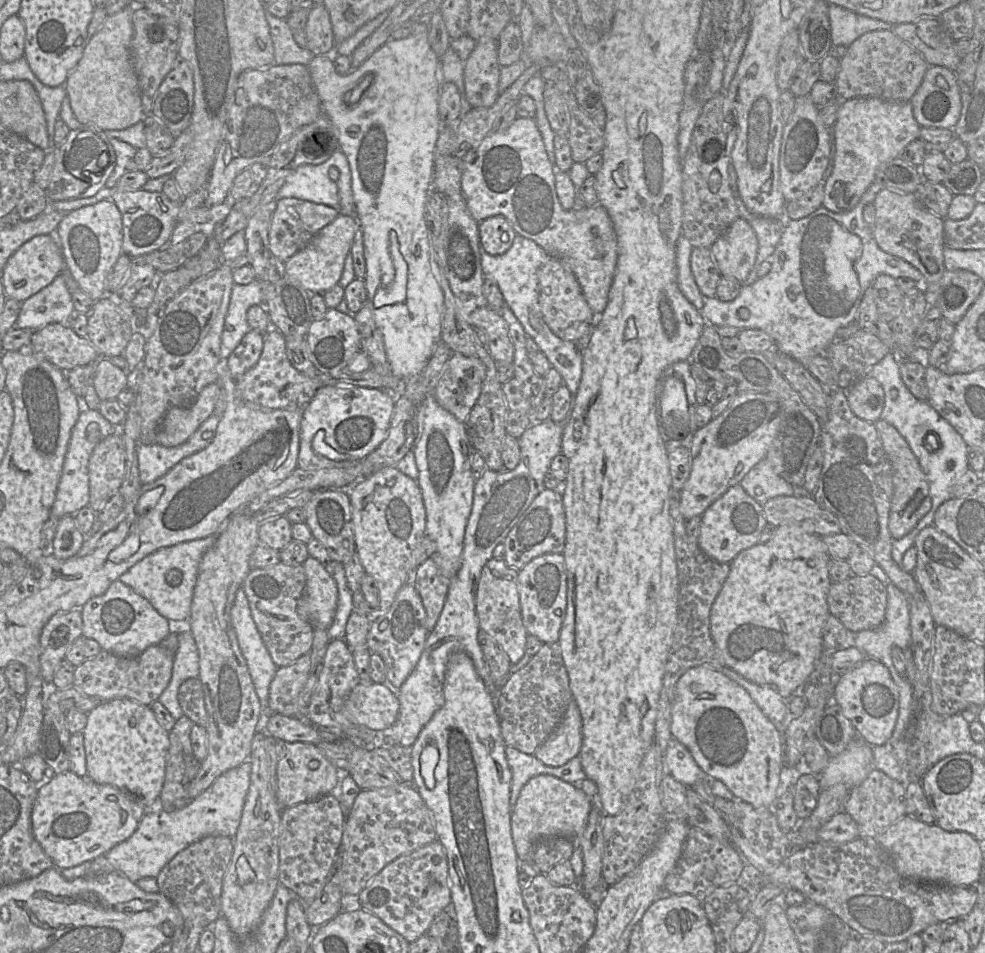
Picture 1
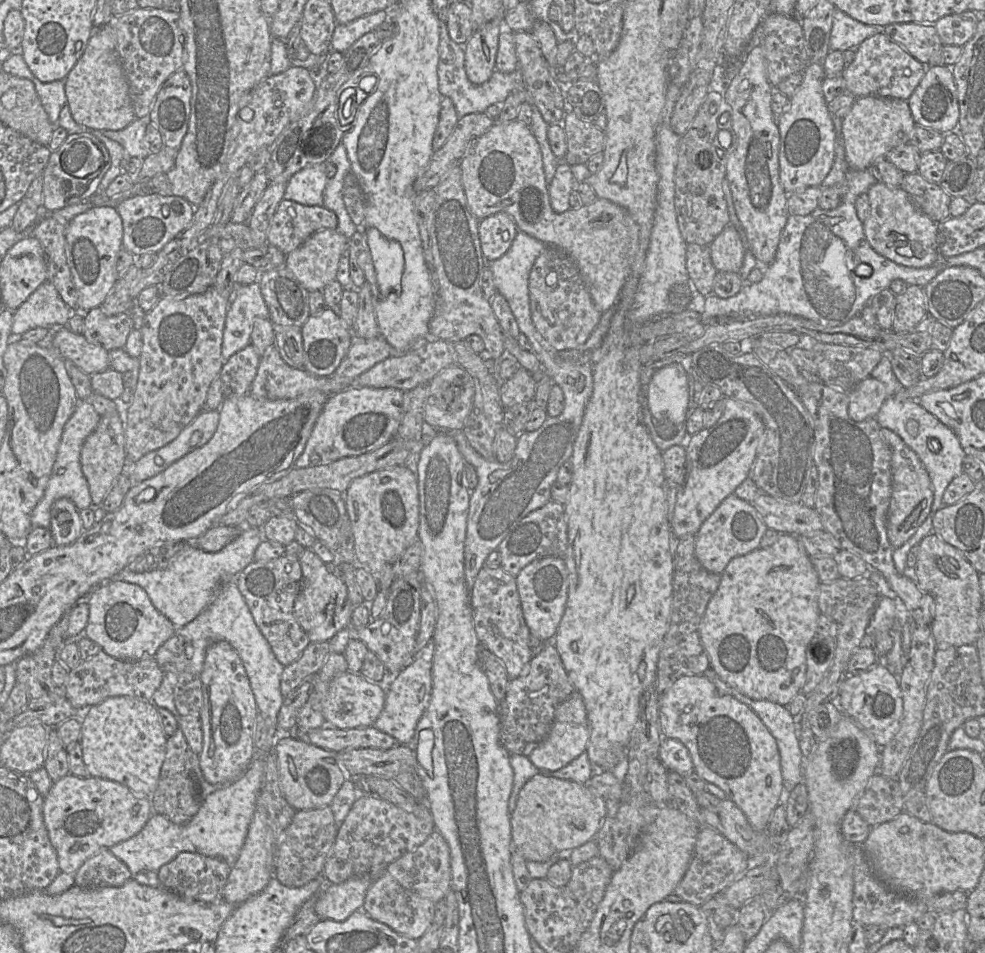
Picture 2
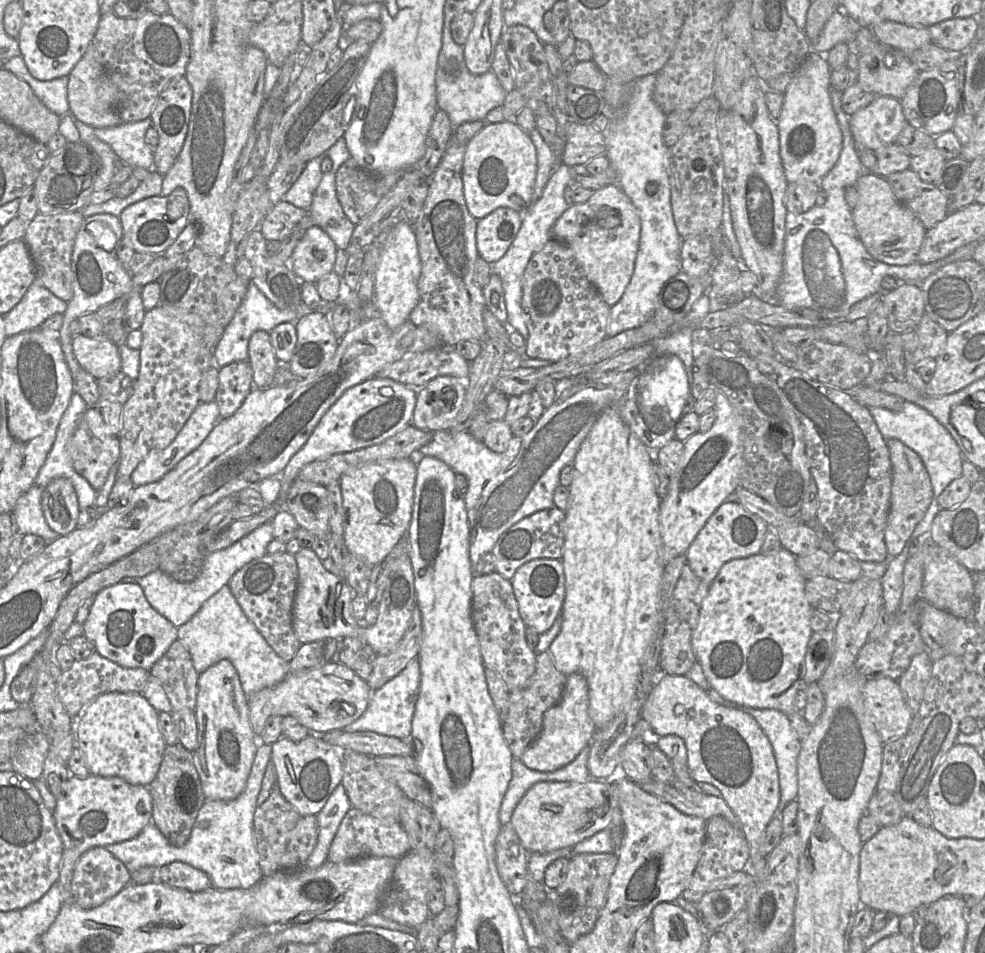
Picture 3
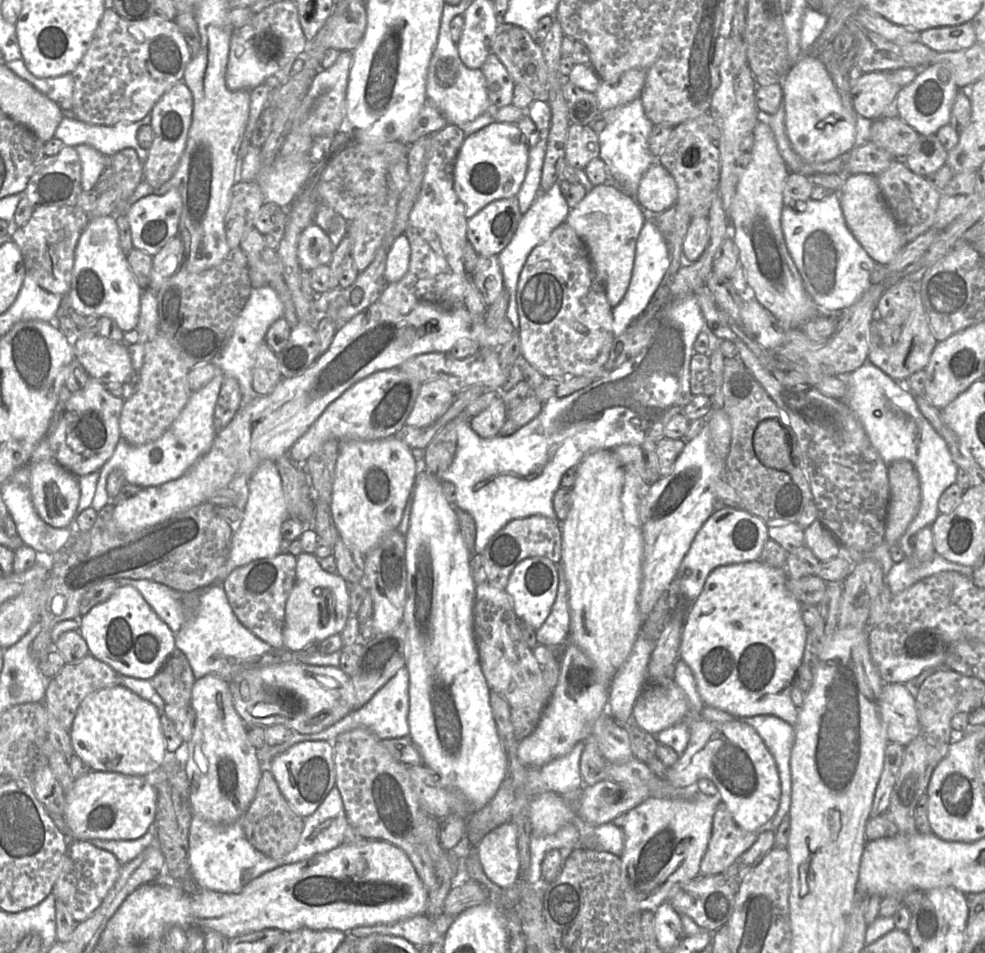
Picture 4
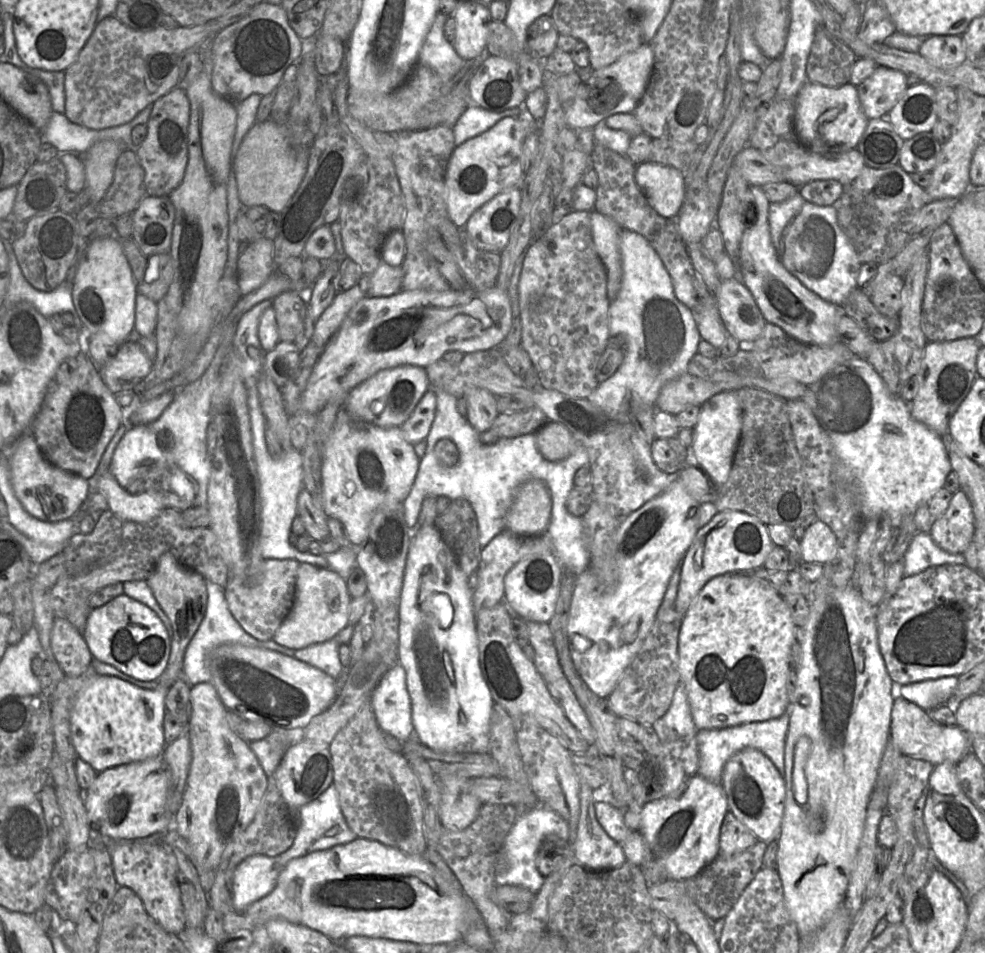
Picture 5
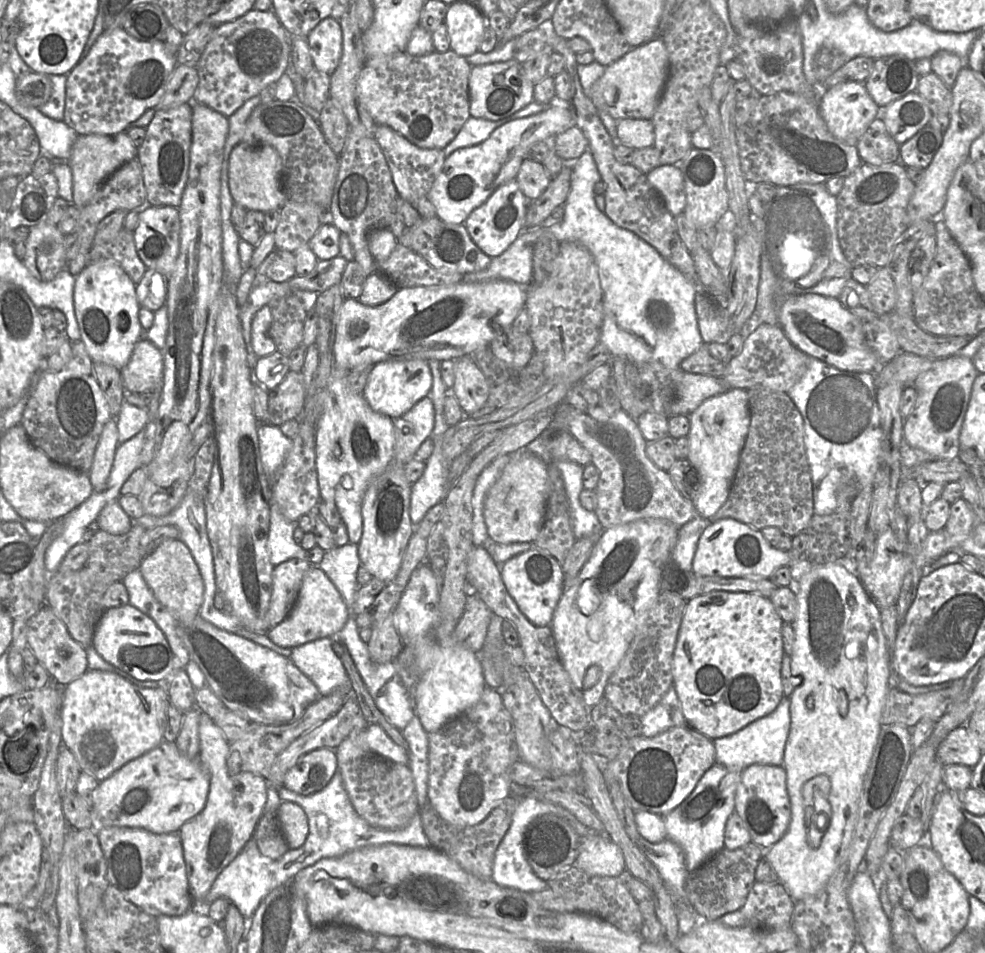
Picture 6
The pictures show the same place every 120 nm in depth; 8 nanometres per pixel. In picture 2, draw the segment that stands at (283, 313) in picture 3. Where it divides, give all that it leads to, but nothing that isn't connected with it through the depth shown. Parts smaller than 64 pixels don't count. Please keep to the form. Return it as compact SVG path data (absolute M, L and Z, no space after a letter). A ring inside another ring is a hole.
M259 283L237 286L231 298L223 330L221 357L224 363L251 343L255 318L270 318Z

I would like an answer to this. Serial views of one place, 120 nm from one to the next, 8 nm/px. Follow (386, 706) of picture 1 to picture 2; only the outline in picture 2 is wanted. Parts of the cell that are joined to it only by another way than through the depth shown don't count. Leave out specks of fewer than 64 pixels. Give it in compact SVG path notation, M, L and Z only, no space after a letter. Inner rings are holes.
M347 671L334 678L321 703L321 713L326 720L325 726L339 729L373 726L383 711L386 699L386 689L379 683L373 683L361 673Z

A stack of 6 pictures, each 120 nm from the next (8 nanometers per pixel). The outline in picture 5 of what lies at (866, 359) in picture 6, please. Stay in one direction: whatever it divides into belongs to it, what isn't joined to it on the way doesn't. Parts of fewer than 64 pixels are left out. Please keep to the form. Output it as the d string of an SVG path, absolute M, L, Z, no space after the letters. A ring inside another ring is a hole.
M750 186L757 219L746 226L739 258L739 278L752 294L767 323L780 327L792 338L811 345L832 345L838 340L837 322L840 307L833 305L806 288L782 265L773 246L768 213L770 202L761 186Z

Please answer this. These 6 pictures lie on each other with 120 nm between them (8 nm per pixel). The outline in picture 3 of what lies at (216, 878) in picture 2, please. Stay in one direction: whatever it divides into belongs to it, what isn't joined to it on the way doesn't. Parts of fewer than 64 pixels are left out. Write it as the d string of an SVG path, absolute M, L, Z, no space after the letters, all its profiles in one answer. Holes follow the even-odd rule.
M180 861L171 862L159 868L157 879L168 886L190 892L212 888L211 879L207 873Z

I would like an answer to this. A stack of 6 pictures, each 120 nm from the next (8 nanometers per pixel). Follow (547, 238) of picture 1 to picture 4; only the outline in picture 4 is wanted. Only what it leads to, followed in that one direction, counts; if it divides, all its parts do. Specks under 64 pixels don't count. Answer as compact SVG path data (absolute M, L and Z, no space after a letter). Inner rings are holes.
M494 122L467 136L454 166L454 189L470 219L489 203L516 197L525 179L530 147L517 124ZM610 184L594 186L568 213L565 221L585 243L596 278L603 285L613 308L623 299L632 276L635 249L645 222L636 199Z

